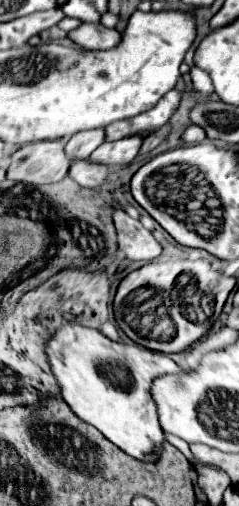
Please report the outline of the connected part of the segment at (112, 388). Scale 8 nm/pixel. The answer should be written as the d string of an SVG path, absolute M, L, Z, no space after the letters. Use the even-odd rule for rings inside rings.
M80 324L60 326L46 342L50 370L60 388L62 400L86 424L98 428L112 444L132 458L152 462L164 442L156 420L156 404L150 398L150 384L166 372L180 372L180 366L166 354L152 352L138 344L122 344L106 338L94 328Z

